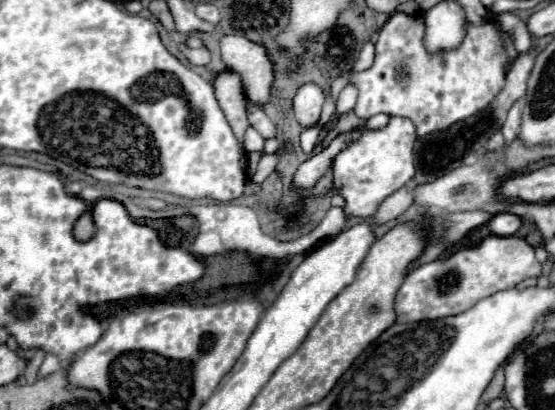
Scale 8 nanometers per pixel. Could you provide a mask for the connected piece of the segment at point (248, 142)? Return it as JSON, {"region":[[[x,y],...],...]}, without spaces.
{"region":[[[251,127],[247,131],[247,135],[245,135],[245,149],[247,149],[247,153],[255,151],[255,153],[261,153],[263,155],[263,143],[265,143],[265,139],[261,135],[257,135],[255,129]]]}

